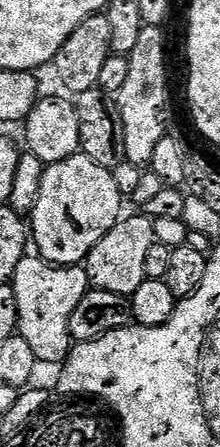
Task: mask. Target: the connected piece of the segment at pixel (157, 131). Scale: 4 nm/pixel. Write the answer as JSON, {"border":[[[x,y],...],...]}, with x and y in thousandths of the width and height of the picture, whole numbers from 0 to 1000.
{"border":[[[659,56],[609,116],[582,130],[582,170],[536,213],[555,251],[555,286],[573,286],[573,356],[641,376],[686,374],[718,322],[768,298],[764,271],[782,264],[782,201],[764,195],[764,112],[745,105],[750,69],[718,58]]]}

